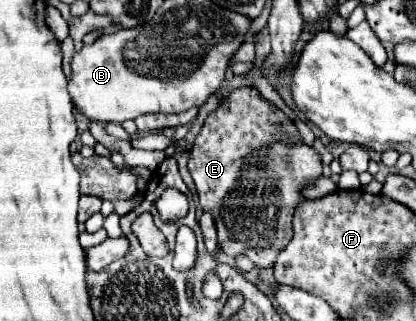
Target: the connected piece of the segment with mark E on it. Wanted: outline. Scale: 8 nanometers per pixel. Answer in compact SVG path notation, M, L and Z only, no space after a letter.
M241 87L233 89L205 119L189 151L189 171L203 211L215 219L221 251L227 255L245 253L255 267L273 267L275 257L293 237L293 211L305 199L301 187L313 183L321 175L323 165L319 153L303 143L295 123L277 105L267 101L255 87Z

